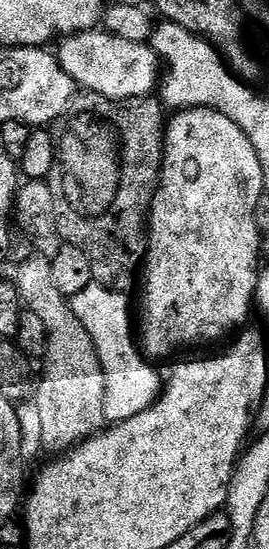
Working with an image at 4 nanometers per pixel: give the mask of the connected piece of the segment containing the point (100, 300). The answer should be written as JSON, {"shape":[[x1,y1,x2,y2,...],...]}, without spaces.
{"shape":[[92,282,69,300,70,310,94,342,102,366,104,417,110,425,128,421,153,407,164,386,163,376,154,368,157,366,148,361,136,342,136,327,130,324,130,303,126,298,123,292]]}

